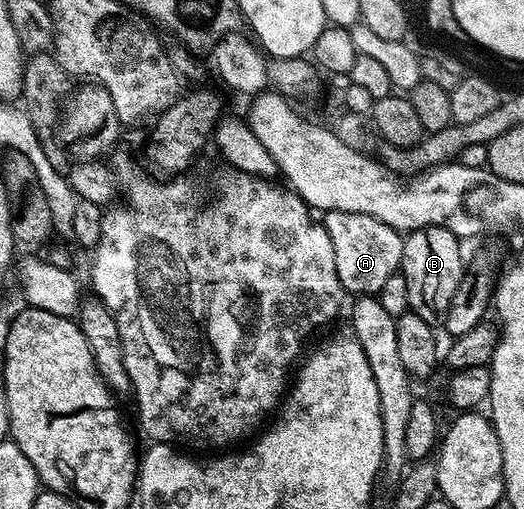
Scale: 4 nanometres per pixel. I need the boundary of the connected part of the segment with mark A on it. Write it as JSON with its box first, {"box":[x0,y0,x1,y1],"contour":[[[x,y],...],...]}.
{"box":[321,209,403,295],"contour":[[[328,209],[322,214],[321,223],[333,243],[337,259],[337,273],[344,290],[351,295],[377,295],[389,275],[400,272],[403,263],[403,237],[373,215],[354,213],[341,209]]]}

